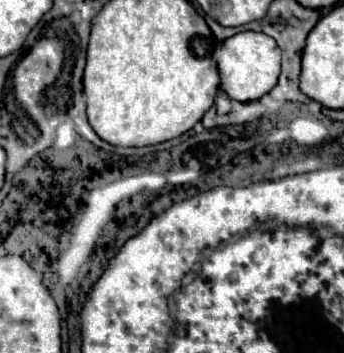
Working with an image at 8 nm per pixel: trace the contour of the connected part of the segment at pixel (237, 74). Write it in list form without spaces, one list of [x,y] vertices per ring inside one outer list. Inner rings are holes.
[[[238,32],[232,38],[224,40],[216,52],[214,58],[218,62],[220,72],[220,88],[232,98],[240,102],[252,102],[260,100],[264,94],[268,94],[280,76],[280,48],[276,40],[264,32]]]

